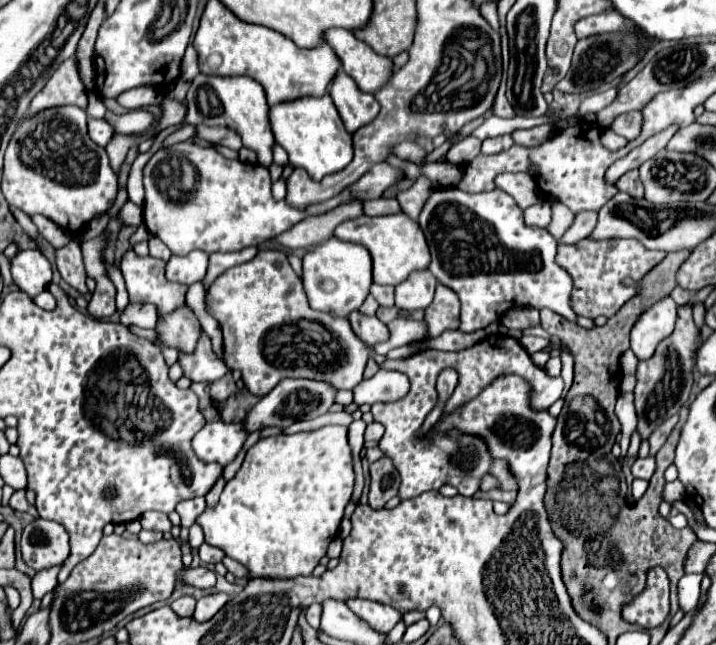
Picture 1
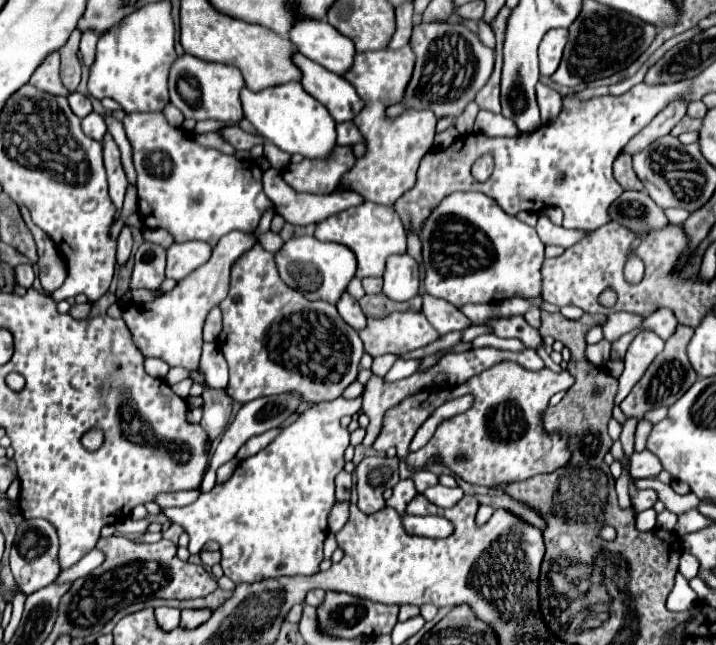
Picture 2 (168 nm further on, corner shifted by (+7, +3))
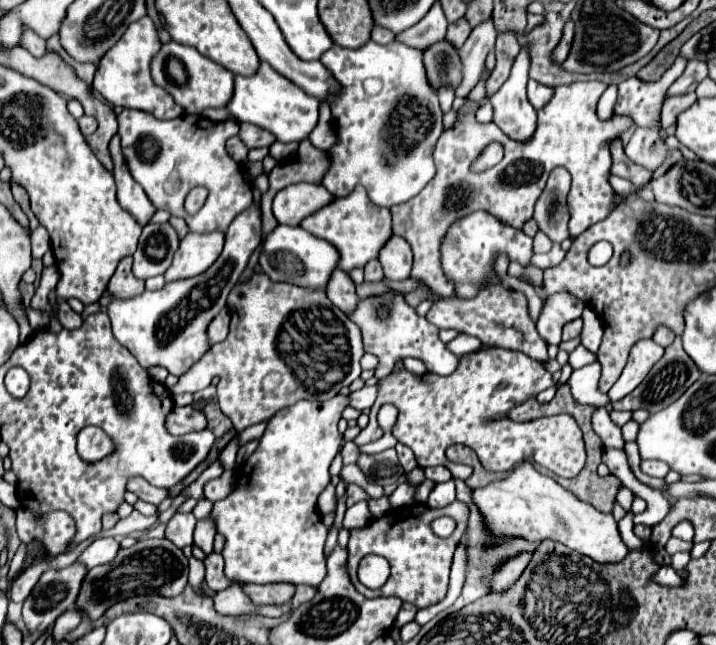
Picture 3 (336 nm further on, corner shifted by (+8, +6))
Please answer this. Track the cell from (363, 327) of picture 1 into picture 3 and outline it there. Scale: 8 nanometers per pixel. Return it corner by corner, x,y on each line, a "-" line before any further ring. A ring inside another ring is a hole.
339,268
333,272
331,282
327,284
327,298
345,314
351,314
357,308
359,298
355,294
355,284
347,272

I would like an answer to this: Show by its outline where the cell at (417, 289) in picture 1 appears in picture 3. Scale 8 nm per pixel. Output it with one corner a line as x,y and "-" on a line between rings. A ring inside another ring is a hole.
393,236
381,250
379,254
379,262
383,266
385,278
387,280
407,280
411,276
411,268
413,268
413,254
411,254
411,246
399,238

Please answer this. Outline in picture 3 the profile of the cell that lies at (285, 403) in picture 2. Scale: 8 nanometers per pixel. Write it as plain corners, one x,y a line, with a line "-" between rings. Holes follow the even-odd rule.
239,436
229,440
229,444
219,452
217,462
223,466
223,470
235,470
235,454
239,450

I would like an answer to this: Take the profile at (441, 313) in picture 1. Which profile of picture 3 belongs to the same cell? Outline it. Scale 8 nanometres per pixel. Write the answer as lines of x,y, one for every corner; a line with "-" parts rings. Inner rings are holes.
491,286
479,292
479,296
471,300
459,298
443,298
433,302
427,312
427,320
437,328
455,328
463,334
479,338
485,346
501,346
509,350
519,350
531,356
533,360
547,360
547,342
537,334
533,320
527,314
527,300
519,292
505,290
503,286

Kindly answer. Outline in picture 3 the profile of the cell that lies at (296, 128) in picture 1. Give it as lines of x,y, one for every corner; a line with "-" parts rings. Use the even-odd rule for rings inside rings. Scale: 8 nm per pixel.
261,62
255,76
235,76
235,92
227,110
237,122
249,122
263,130
269,130
279,142
307,140
319,122
319,102
307,96
291,80
275,72
267,62

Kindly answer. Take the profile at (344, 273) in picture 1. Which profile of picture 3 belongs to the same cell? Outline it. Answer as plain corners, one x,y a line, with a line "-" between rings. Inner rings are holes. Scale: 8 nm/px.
277,226
265,240
263,240
263,250
259,256
259,264
263,272
273,280
273,282
293,282
301,288
311,288
311,290
325,290
327,282
331,280
333,270
339,266
339,252
333,244
327,244
321,238
311,236
305,232
301,226

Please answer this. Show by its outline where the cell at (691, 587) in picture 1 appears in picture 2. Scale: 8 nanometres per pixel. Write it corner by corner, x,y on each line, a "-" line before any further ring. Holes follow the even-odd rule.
682,553
682,557
680,557
680,573
686,579
692,579
692,577
698,575
698,569
700,569
700,563
696,563
696,557
688,555
688,553

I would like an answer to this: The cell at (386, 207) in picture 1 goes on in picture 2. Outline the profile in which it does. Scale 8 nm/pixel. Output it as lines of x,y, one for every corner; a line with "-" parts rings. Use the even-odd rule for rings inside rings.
268,169
264,171
264,177
262,177
262,183
264,183
264,193
268,195
268,199
272,199
272,203
276,203
276,213
280,217
284,217
286,223
290,225
310,225
310,223
320,223
324,221
326,217
334,215
334,213
340,213
348,207
356,207
360,203
364,203
364,199
354,193
354,191
334,191
330,195
312,195
312,193
298,193
294,191
280,175
280,171
276,169

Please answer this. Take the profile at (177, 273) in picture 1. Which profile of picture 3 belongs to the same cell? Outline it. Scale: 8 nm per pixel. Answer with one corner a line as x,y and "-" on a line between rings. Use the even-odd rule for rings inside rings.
211,232
211,234
187,234
179,250
173,256
171,266
165,272
165,280
181,280
197,276
199,272
205,272
223,250
223,234

